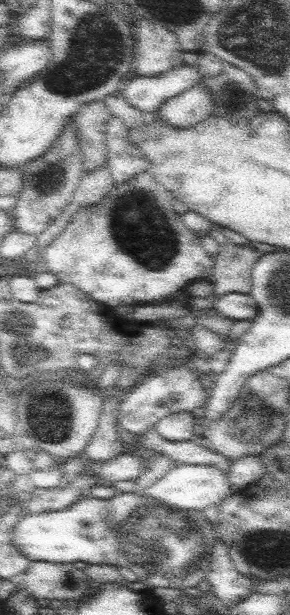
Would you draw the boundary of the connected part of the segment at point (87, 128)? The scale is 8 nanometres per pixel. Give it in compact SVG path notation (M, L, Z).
M102 99L85 103L75 114L86 172L93 172L107 163L107 125L112 116L112 110Z

